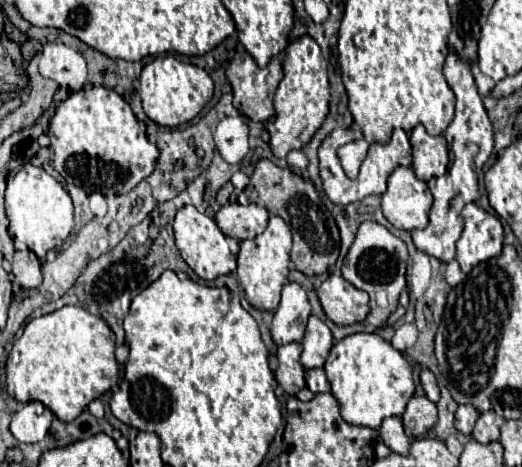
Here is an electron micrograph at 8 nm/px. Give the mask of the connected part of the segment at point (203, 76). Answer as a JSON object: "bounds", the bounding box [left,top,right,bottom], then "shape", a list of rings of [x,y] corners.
{"bounds":[139,54,213,126],"shape":[[[163,54],[149,62],[139,76],[139,96],[145,114],[159,126],[181,126],[193,120],[213,96],[211,76],[193,64],[181,62],[173,54]]]}

